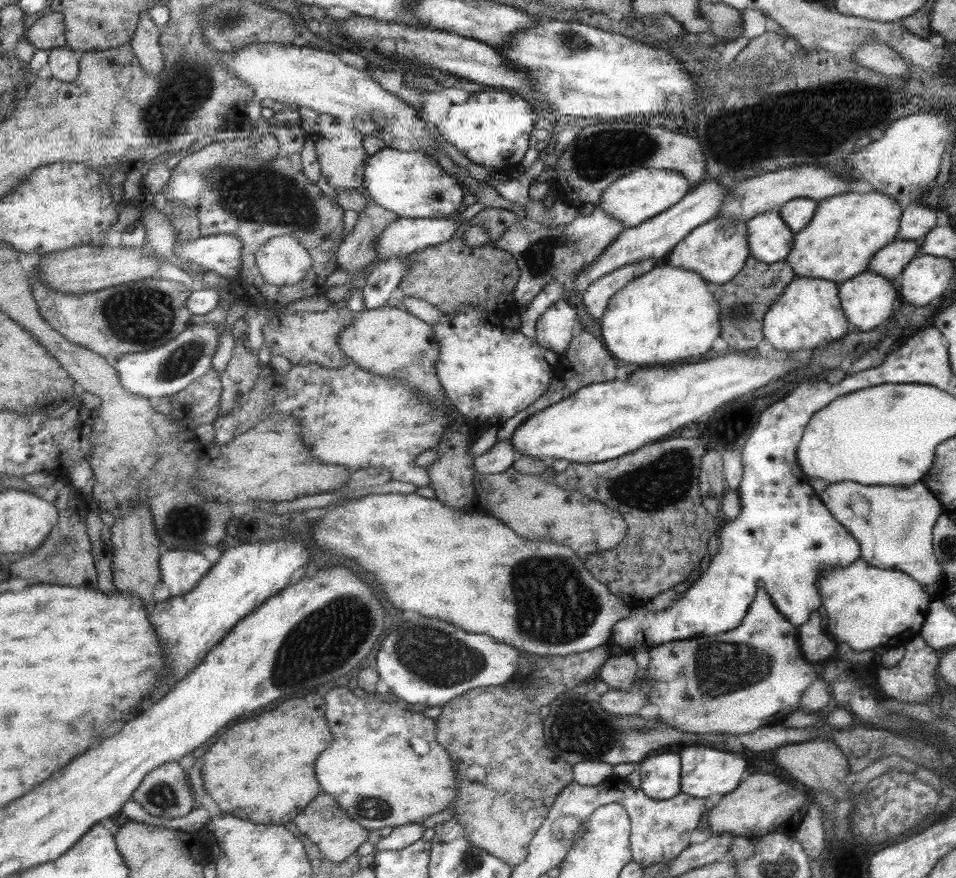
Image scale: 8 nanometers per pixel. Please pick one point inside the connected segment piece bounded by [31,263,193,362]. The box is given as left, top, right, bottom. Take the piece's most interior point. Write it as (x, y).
(138, 316)

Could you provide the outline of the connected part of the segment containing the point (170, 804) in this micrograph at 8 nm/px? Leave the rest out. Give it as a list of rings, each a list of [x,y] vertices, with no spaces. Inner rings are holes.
[[[177,761],[161,764],[147,772],[135,788],[132,800],[147,814],[161,818],[185,816],[193,809],[187,780]]]

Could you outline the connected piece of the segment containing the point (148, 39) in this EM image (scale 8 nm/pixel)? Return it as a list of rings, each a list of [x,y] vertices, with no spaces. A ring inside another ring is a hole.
[[[148,9],[140,13],[140,20],[138,28],[135,31],[135,36],[129,44],[136,57],[138,57],[139,64],[150,75],[156,75],[163,65],[163,58],[161,49],[158,45],[159,29],[153,24],[149,15]]]

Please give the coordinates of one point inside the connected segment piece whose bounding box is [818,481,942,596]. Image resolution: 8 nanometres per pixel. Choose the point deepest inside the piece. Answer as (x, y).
(893, 526)

